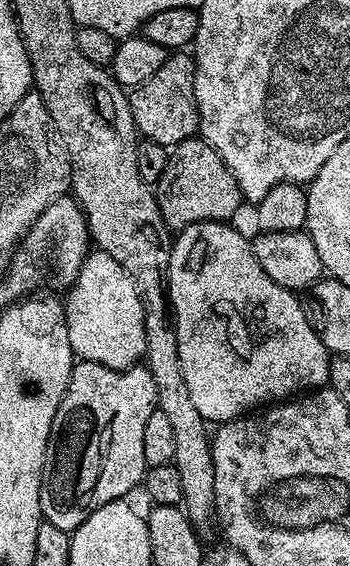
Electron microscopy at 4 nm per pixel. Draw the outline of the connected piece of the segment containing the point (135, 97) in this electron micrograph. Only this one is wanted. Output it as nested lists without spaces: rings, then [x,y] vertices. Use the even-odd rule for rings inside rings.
[[[176,50],[166,62],[162,62],[158,74],[154,74],[150,82],[141,88],[131,89],[130,103],[137,133],[165,146],[175,146],[183,140],[193,139],[200,130],[200,115],[194,96],[195,78],[195,59],[187,51]]]

